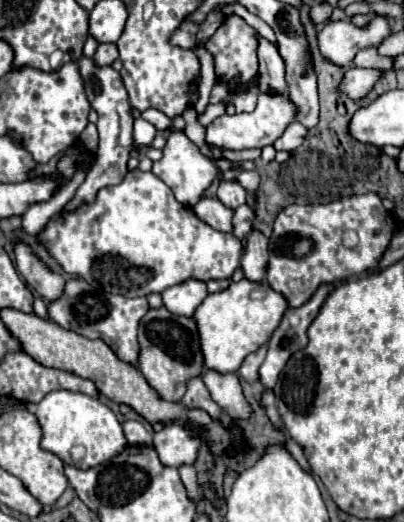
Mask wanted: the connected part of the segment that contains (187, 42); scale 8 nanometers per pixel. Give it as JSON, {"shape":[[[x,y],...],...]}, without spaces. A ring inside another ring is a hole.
{"shape":[[[183,23],[170,38],[170,43],[185,49],[193,49],[199,27],[192,23]]]}

